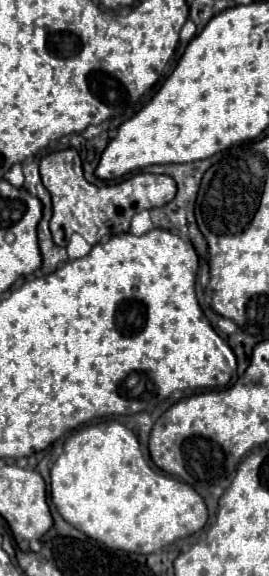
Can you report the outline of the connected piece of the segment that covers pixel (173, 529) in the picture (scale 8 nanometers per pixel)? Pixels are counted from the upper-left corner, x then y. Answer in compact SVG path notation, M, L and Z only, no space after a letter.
M100 421L82 427L74 435L70 435L64 443L62 455L56 459L50 471L50 477L52 501L58 513L78 531L86 533L98 543L104 543L108 549L148 555L162 549L164 545L170 545L180 537L188 537L200 531L208 519L204 499L195 489L176 477L154 471L144 459L134 431L118 421Z

